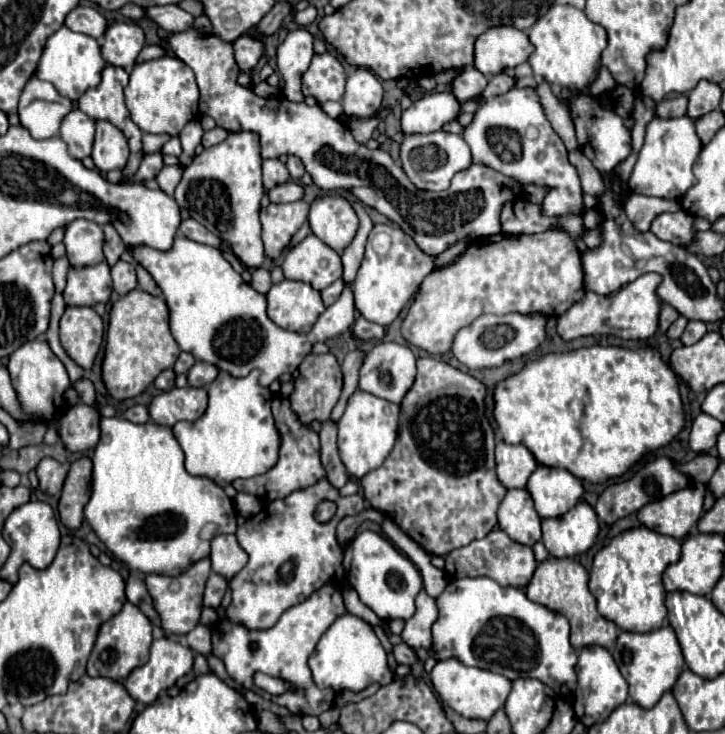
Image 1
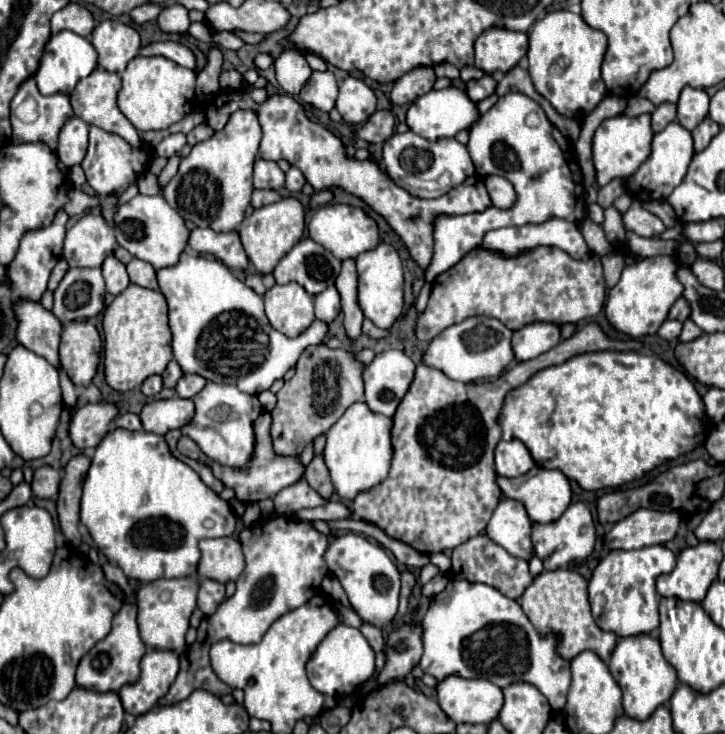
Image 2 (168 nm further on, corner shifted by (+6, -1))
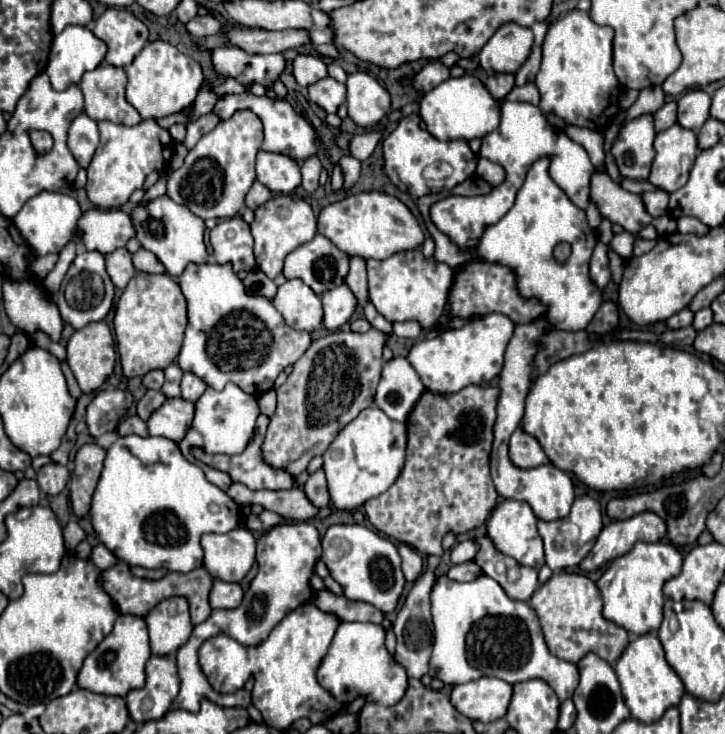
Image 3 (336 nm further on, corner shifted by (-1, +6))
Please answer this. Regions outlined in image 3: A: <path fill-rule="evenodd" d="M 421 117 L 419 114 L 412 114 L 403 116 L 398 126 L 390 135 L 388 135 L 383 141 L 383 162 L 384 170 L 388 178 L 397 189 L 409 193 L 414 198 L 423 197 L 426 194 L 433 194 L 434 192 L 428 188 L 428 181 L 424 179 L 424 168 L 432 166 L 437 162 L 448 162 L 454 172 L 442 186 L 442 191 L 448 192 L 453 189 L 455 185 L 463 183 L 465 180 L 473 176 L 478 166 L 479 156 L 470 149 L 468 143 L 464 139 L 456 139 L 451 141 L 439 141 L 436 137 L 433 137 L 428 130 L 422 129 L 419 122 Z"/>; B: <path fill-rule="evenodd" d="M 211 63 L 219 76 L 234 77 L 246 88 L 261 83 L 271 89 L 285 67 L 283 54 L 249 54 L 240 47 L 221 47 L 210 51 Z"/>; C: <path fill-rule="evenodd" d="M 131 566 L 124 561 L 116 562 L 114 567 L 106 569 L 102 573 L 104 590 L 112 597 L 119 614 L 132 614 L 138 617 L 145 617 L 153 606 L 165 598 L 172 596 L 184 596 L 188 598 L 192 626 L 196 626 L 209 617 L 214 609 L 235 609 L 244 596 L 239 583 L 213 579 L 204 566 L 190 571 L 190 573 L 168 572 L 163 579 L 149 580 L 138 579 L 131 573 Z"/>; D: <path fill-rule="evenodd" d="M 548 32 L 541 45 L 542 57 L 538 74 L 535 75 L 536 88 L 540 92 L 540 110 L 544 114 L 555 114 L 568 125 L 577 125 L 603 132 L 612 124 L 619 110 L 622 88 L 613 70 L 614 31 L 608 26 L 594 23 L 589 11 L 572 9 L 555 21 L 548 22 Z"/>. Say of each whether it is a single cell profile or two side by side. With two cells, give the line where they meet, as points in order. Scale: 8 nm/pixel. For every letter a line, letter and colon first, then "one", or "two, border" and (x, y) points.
A: one
B: one
C: two, border (213, 579), (208, 593), (208, 603), (213, 609)
D: one

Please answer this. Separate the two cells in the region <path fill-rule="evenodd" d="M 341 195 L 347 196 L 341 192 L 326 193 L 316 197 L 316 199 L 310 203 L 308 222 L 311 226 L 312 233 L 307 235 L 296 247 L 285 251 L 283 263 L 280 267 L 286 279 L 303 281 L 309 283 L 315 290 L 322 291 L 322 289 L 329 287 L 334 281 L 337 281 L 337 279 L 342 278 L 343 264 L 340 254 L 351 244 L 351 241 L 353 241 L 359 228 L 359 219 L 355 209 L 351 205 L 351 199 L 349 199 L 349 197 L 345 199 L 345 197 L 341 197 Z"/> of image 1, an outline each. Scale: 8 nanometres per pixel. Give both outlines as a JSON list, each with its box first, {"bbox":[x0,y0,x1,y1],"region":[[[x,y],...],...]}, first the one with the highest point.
[{"bbox":[308,192,359,254],"region":[[[341,192],[326,193],[310,203],[308,222],[311,232],[339,254],[351,244],[359,219],[351,199]]]},{"bbox":[280,233,343,291],"region":[[[314,233],[307,235],[296,247],[285,251],[280,267],[286,279],[309,283],[317,291],[329,287],[343,276],[340,254]]]}]

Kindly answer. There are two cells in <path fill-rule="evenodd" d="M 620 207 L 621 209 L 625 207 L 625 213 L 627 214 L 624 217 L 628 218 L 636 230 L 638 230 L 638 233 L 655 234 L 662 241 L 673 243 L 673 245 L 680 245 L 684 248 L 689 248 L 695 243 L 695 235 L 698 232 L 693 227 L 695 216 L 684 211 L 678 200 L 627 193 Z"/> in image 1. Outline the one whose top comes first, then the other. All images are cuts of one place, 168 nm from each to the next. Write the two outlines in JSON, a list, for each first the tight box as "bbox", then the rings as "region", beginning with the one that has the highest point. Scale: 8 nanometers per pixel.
[{"bbox":[620,193,681,234],"region":[[[627,193],[620,205],[638,233],[649,234],[655,216],[681,209],[680,201]]]},{"bbox":[649,209,695,248],"region":[[[684,209],[655,216],[649,235],[655,234],[658,239],[689,248],[695,243],[695,216]]]}]

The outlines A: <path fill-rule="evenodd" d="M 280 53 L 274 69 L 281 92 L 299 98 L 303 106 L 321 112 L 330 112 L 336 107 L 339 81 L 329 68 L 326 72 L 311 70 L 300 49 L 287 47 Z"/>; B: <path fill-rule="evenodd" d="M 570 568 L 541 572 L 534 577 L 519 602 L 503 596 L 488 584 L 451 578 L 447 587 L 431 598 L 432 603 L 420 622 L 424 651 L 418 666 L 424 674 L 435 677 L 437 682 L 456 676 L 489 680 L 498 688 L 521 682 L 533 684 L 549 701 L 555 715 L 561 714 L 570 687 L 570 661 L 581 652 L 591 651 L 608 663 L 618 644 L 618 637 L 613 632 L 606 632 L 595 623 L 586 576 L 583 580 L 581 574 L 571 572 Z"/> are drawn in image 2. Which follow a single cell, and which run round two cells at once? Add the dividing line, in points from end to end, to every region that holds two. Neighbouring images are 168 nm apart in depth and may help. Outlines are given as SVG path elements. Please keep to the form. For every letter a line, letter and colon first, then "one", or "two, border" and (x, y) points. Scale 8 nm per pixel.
A: two, border (314, 71), (299, 90), (297, 97)
B: two, border (519, 602), (534, 629), (541, 635), (551, 634), (555, 638), (556, 651), (569, 661)

